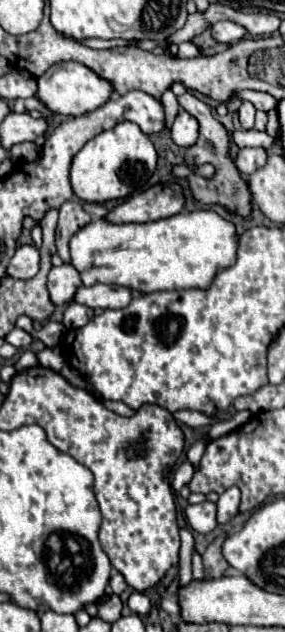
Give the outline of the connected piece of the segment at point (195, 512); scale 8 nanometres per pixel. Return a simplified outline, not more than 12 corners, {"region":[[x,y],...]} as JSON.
{"region":[[209,500],[189,504],[189,526],[209,534],[217,526],[217,506]]}

